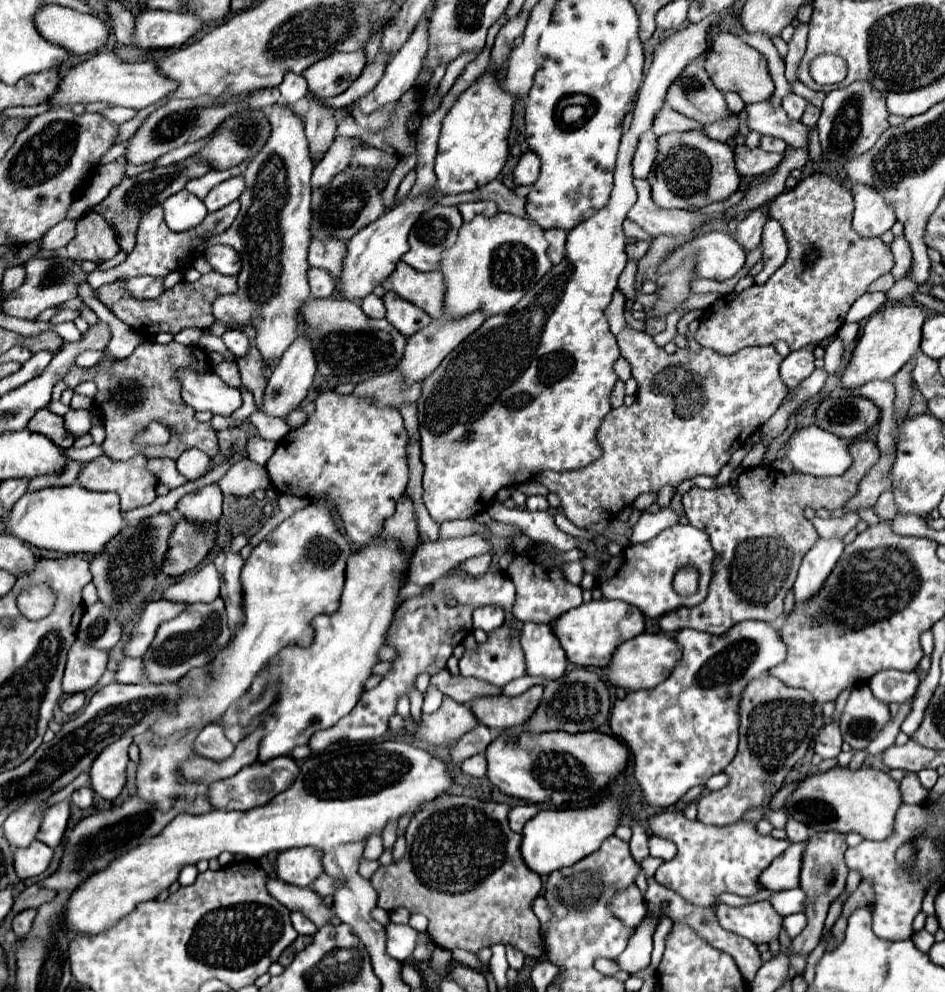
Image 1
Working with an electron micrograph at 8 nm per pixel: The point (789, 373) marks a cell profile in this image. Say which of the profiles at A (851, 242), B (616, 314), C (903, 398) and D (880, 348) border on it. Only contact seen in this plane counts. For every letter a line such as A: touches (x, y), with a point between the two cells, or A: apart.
A: touches (802, 347)
B: touches (780, 376)
C: apart
D: apart

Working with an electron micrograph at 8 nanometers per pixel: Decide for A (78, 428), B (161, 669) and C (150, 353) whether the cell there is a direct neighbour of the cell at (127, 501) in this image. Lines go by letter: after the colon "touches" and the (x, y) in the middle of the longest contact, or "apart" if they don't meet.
A: apart
B: apart
C: touches (128, 459)

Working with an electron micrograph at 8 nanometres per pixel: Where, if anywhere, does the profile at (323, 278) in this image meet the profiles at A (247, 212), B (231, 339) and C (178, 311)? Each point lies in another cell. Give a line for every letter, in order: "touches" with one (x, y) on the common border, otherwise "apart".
A: touches (307, 281)
B: apart
C: apart

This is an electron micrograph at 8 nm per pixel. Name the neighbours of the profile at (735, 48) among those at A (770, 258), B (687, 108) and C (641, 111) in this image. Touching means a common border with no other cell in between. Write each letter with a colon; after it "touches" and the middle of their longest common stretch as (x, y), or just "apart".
A: apart
B: touches (709, 78)
C: touches (707, 48)

